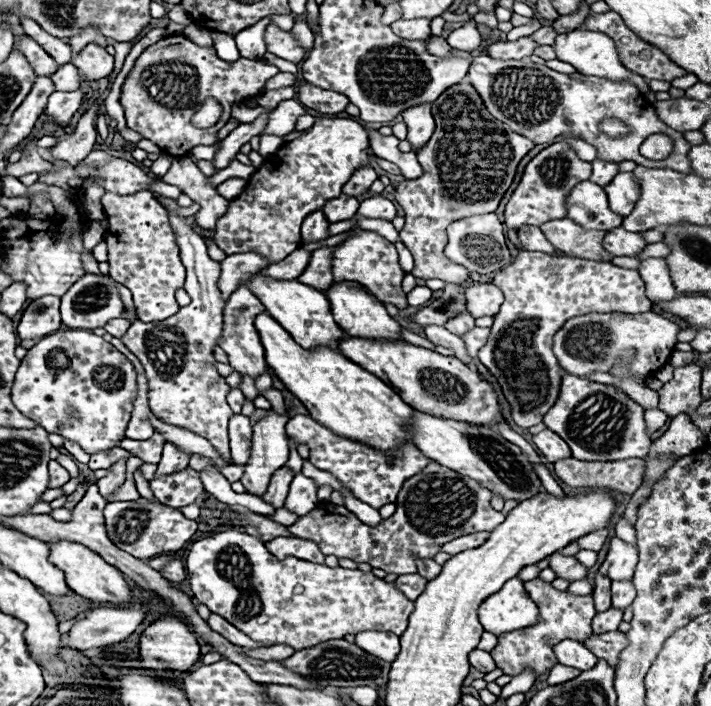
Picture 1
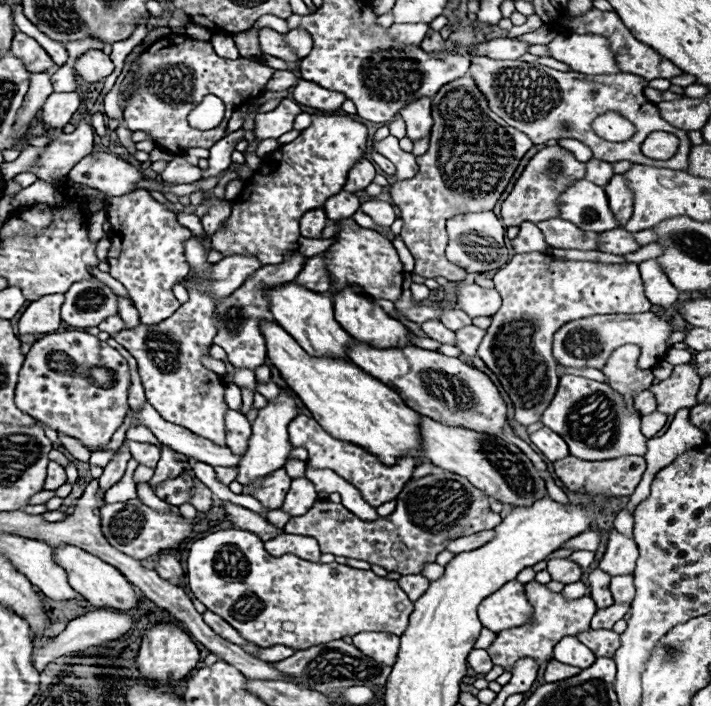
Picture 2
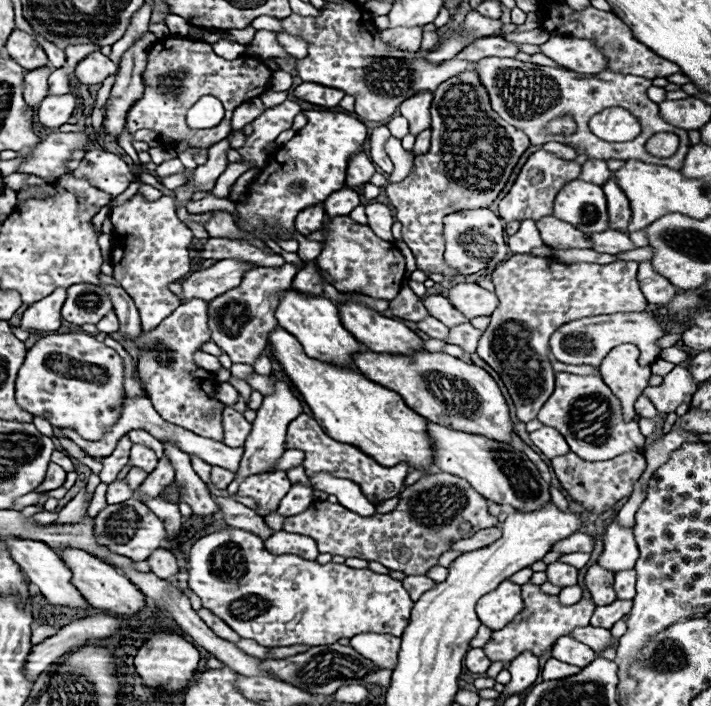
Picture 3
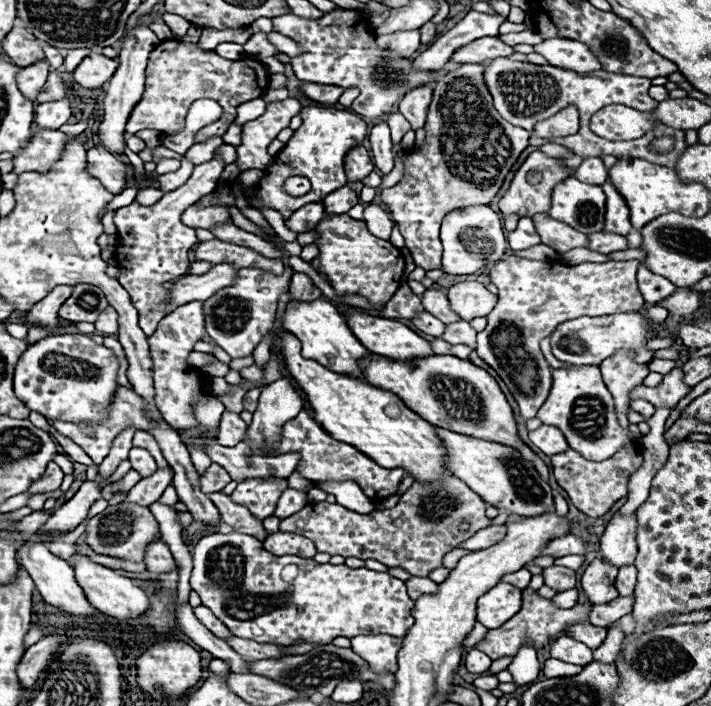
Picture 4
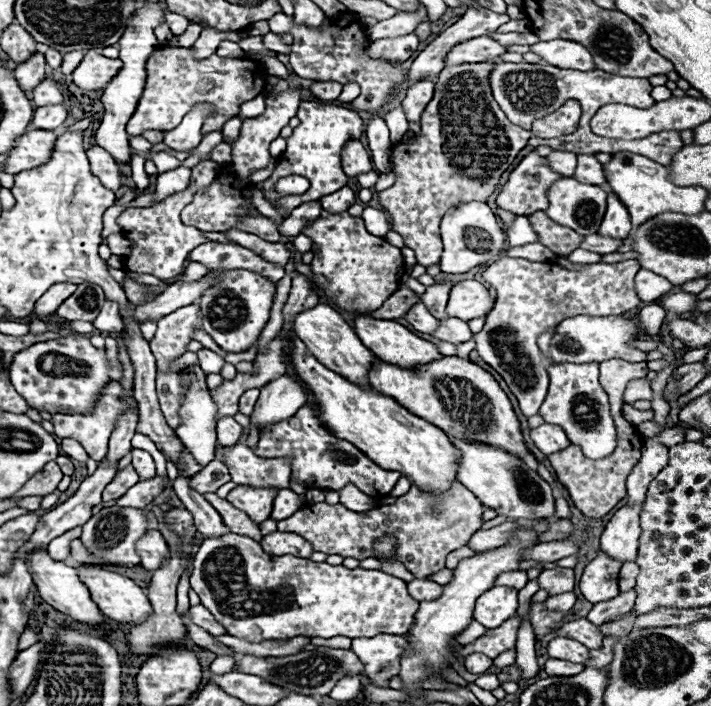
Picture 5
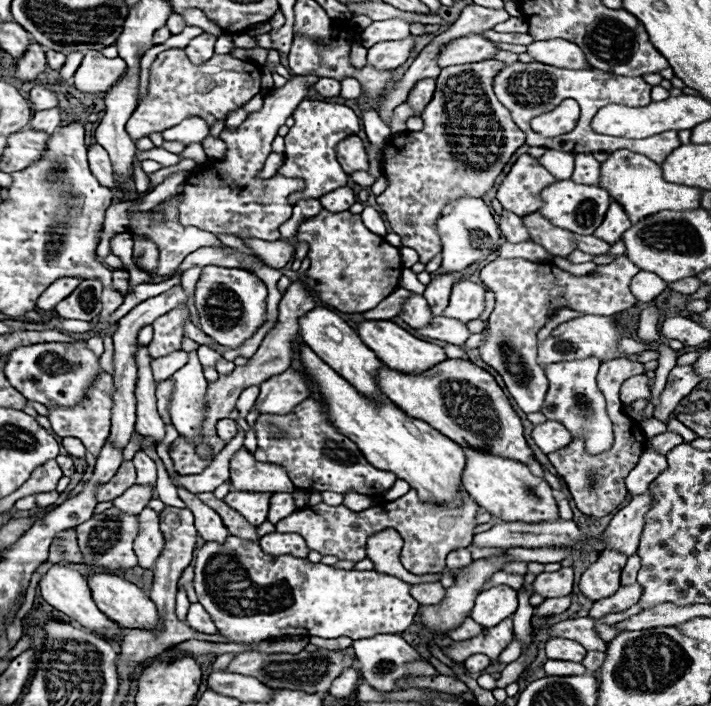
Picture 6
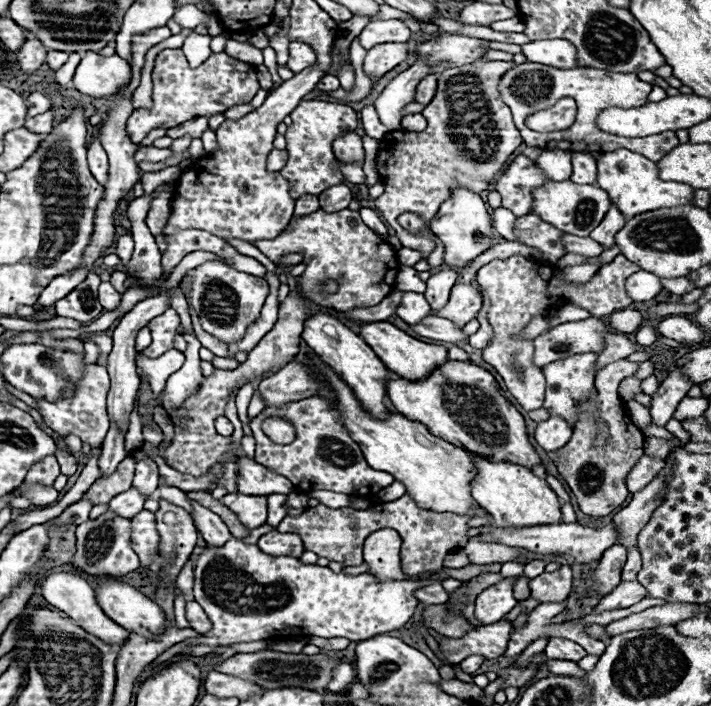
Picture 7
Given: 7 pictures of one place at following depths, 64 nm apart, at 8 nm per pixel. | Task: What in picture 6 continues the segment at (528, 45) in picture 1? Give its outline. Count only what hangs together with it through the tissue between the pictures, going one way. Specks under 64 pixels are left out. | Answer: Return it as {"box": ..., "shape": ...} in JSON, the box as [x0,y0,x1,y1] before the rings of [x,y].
{"box":[440,36,500,68],"shape":[[[464,36],[444,46],[444,54],[440,54],[440,68],[448,68],[456,64],[470,64],[470,62],[480,62],[480,60],[492,60],[498,50],[500,48],[484,36]]]}

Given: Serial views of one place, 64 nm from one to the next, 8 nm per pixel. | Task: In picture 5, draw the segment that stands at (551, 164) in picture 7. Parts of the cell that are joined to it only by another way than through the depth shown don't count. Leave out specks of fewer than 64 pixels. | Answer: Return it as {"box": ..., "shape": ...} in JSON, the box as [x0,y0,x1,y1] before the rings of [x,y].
{"box":[546,151,576,176],"shape":[[[561,151],[552,152],[550,156],[546,156],[548,162],[552,164],[552,170],[556,170],[558,174],[564,176],[572,176],[574,168],[576,168],[576,154],[572,152]]]}

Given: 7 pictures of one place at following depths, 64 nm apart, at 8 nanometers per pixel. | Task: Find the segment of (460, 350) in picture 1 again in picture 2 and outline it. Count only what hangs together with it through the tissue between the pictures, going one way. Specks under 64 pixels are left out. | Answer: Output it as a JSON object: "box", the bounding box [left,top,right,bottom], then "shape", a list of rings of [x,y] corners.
{"box":[422,322,456,346],"shape":[[[424,322],[422,330],[426,332],[428,338],[438,340],[440,344],[452,344],[452,346],[456,346],[456,334],[452,330],[448,330],[442,322]]]}

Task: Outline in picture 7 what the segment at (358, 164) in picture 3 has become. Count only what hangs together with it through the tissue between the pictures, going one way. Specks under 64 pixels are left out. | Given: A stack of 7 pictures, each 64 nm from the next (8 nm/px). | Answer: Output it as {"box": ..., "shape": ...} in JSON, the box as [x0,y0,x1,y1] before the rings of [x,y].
{"box":[334,132,364,164],"shape":[[[356,132],[344,134],[344,138],[338,138],[334,142],[334,154],[344,164],[364,164],[362,138]]]}

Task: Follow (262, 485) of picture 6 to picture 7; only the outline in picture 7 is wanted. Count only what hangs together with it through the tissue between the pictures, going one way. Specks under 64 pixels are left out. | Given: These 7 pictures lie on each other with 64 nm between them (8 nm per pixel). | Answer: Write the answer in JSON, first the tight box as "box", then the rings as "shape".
{"box":[236,456,294,494],"shape":[[[238,456],[236,460],[238,476],[236,486],[242,494],[290,494],[294,490],[292,482],[284,478],[282,474],[276,474],[268,470],[266,466],[260,466],[256,460],[248,456]]]}

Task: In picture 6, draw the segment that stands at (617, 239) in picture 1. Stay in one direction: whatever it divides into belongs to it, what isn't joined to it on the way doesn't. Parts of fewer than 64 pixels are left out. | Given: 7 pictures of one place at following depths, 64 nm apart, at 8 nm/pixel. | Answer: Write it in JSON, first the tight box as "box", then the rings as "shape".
{"box":[576,236,612,256],"shape":[[[576,236],[576,242],[578,242],[578,250],[588,252],[588,254],[594,254],[594,256],[608,254],[610,248],[612,248],[612,244],[600,240],[596,236]]]}

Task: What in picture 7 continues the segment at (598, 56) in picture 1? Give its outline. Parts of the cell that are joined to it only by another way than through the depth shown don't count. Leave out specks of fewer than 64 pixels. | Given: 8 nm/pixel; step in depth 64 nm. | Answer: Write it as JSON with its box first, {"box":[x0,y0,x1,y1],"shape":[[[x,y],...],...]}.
{"box":[522,40,580,66],"shape":[[[534,40],[522,46],[530,62],[544,62],[546,66],[580,66],[576,48],[568,40]]]}

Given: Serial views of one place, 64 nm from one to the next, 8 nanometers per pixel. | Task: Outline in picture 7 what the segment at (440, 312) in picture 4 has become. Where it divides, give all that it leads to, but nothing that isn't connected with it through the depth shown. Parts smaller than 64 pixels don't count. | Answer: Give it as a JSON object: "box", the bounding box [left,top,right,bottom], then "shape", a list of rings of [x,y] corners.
{"box":[424,270,458,310],"shape":[[[442,270],[442,272],[428,278],[424,296],[430,302],[432,310],[440,310],[442,306],[446,306],[450,290],[456,284],[456,278],[458,278],[456,270]]]}

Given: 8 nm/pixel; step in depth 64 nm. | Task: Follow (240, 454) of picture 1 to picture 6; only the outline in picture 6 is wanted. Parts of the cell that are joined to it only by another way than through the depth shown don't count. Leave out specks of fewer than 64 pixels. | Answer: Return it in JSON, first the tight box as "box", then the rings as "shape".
{"box":[216,418,238,442],"shape":[[[222,418],[222,420],[216,424],[216,432],[220,434],[220,438],[222,438],[224,442],[230,442],[230,440],[236,436],[236,432],[238,432],[238,424],[236,424],[234,420],[230,420],[230,418]]]}

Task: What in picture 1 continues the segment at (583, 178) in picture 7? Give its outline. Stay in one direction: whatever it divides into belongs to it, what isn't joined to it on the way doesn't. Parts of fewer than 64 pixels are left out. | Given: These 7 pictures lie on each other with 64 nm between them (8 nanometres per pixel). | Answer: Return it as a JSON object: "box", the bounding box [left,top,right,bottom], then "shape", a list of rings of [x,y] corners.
{"box":[592,160,618,186],"shape":[[[594,160],[592,162],[594,170],[592,170],[592,182],[600,184],[600,186],[606,186],[612,182],[612,178],[618,174],[618,164],[616,162],[606,162],[606,160]]]}

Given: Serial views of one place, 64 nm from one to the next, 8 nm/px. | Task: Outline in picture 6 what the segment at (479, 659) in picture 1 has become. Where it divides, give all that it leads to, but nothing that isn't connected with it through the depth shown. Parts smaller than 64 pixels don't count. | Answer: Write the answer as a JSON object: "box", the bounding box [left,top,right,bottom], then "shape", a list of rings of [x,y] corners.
{"box":[464,654,490,672],"shape":[[[474,654],[474,656],[464,660],[464,666],[468,672],[482,672],[484,668],[490,666],[490,660],[484,654]]]}

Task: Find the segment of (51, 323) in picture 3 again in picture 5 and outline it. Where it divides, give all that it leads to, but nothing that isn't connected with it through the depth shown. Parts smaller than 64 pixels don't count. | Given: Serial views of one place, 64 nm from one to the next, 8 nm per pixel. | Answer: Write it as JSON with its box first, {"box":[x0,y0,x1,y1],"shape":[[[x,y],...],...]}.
{"box":[32,282,76,318],"shape":[[[60,282],[60,284],[52,286],[52,288],[36,302],[32,314],[38,316],[38,318],[48,318],[48,316],[52,316],[52,314],[58,310],[60,302],[64,302],[64,298],[72,296],[74,290],[76,290],[76,284],[70,284],[70,282]]]}

